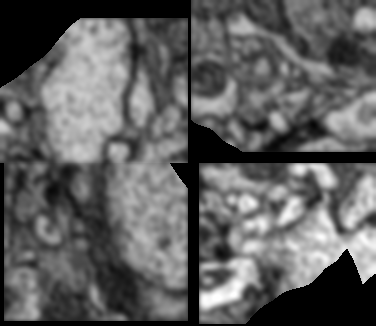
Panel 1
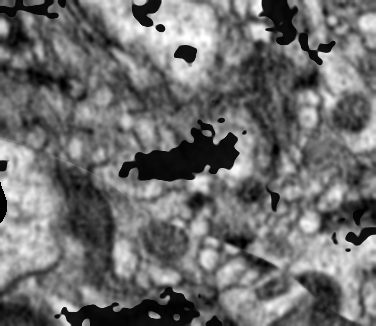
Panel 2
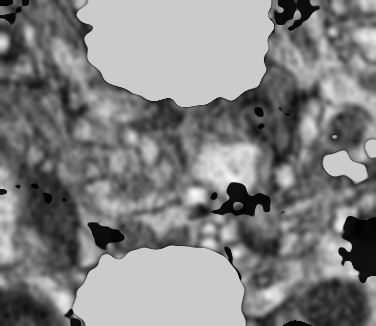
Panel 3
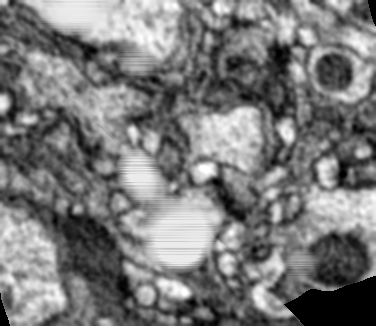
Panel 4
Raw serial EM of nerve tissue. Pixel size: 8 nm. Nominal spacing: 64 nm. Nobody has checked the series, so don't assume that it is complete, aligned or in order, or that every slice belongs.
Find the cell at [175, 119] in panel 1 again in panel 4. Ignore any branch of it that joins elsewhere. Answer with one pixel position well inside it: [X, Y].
[152, 144]

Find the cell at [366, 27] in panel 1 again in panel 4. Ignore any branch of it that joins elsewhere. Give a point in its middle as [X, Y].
[201, 173]

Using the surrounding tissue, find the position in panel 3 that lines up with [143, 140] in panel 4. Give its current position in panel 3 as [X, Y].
[142, 150]

